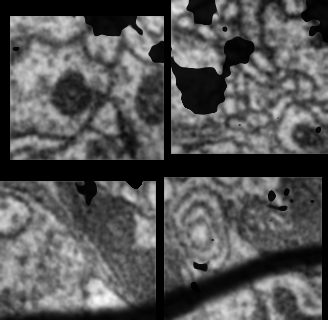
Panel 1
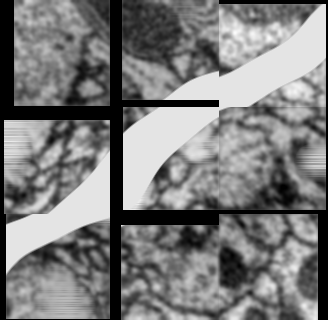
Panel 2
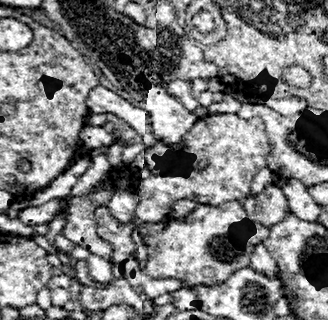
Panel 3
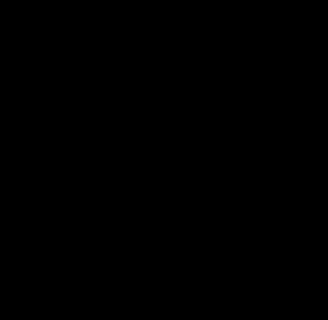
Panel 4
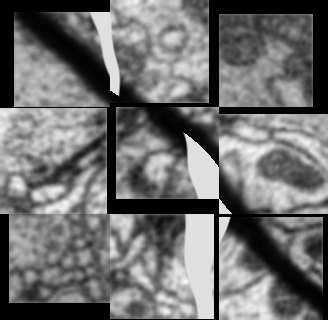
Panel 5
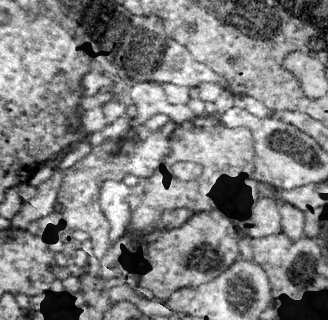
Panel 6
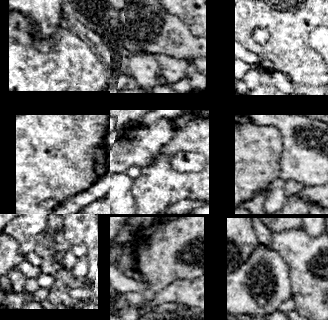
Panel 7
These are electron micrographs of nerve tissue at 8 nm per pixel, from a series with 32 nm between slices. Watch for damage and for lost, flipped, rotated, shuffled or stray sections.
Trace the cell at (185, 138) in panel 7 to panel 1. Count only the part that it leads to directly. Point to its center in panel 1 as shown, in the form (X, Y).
(223, 304)

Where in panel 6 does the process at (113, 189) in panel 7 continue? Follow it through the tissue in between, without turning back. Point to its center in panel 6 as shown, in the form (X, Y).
(113, 195)

